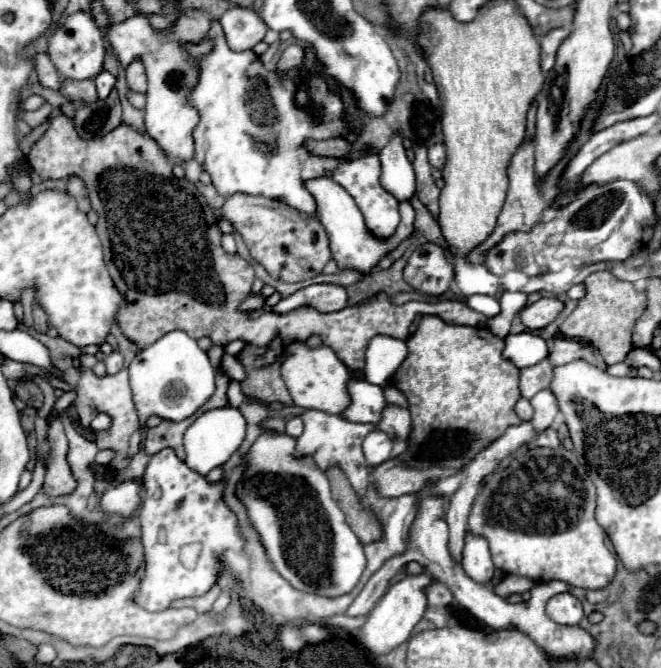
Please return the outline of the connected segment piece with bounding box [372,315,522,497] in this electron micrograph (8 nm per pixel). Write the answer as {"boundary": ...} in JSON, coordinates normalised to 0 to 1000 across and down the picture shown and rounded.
{"boundary":[[[644,472],[614,513],[617,531],[599,552],[593,576],[617,597],[623,645],[611,678],[581,690],[563,708],[581,744],[635,738],[648,723],[696,708],[772,636],[790,633],[778,615],[787,597],[784,549],[759,534],[762,510],[735,490],[678,487],[666,475]]]}

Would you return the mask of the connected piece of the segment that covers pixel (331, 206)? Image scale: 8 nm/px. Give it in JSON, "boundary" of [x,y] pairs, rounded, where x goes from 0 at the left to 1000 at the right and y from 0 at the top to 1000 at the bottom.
{"boundary":[[[490,262],[490,265],[478,265],[478,268],[466,268],[460,274],[460,280],[478,298],[478,322],[499,355],[499,373],[502,373],[505,391],[514,397],[514,403],[563,406],[572,397],[575,385],[581,385],[590,373],[602,370],[605,361],[611,361],[626,346],[626,337],[623,337],[626,334],[626,313],[617,301],[605,304],[605,325],[608,328],[605,328],[599,349],[587,361],[575,361],[557,349],[551,328],[548,328],[548,319],[539,310],[539,301],[533,298],[533,292],[526,292],[526,286],[520,286],[520,280],[514,280],[514,274],[502,271],[502,265]]]}

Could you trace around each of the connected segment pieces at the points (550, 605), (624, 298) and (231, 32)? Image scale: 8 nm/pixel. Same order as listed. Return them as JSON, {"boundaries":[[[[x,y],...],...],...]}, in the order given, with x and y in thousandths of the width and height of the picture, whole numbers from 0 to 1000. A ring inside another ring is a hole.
{"boundaries":[[[[844,888],[826,903],[826,921],[847,936],[874,936],[884,924],[880,903],[862,888]]],[[[905,406],[905,409],[896,409],[893,415],[887,415],[884,430],[887,430],[887,442],[874,451],[868,469],[847,487],[847,499],[862,507],[877,507],[877,510],[896,513],[899,519],[908,522],[908,528],[920,546],[944,540],[947,531],[956,525],[956,490],[965,478],[965,466],[959,466],[959,469],[950,466],[956,445],[965,442],[959,427],[950,421],[932,418],[923,406]],[[932,436],[944,436],[935,442],[935,457],[932,457]]],[[[357,7],[345,10],[345,16],[333,25],[333,37],[351,76],[381,73],[399,58],[402,49],[402,37],[387,16]]]]}

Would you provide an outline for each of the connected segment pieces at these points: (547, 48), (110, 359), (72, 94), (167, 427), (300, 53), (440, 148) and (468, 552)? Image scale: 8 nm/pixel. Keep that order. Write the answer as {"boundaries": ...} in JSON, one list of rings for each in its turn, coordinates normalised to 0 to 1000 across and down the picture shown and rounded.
{"boundaries":[[[[838,43],[838,46],[832,46],[829,52],[823,52],[820,58],[817,58],[817,70],[820,70],[820,106],[832,106],[835,100],[838,100],[838,88],[841,88],[841,76],[844,76],[844,70],[847,70],[847,64],[859,55],[859,49],[862,46],[856,46],[856,43]]],[[[172,525],[172,528],[166,528],[166,531],[157,537],[157,543],[160,543],[163,561],[172,561],[172,558],[179,558],[179,555],[188,549],[188,534],[185,534],[179,525]]],[[[97,118],[91,127],[91,142],[97,139],[97,145],[103,151],[127,151],[127,154],[139,154],[148,148],[145,142],[145,127],[142,118],[127,118],[127,121],[109,121],[109,118]]],[[[303,618],[272,630],[272,633],[260,633],[260,630],[245,630],[239,639],[230,639],[221,645],[221,657],[218,657],[218,675],[221,681],[233,681],[236,675],[245,675],[248,669],[263,672],[263,678],[278,687],[278,669],[275,669],[275,651],[278,645],[300,627]]],[[[454,67],[433,70],[427,85],[424,85],[424,91],[418,94],[418,109],[427,109],[427,112],[439,109],[448,97],[457,94],[457,88],[460,88],[460,73]]],[[[660,214],[648,223],[648,241],[654,244],[654,250],[669,253],[675,244],[675,220],[669,214]]],[[[705,795],[702,804],[699,849],[723,873],[741,873],[747,861],[747,843],[738,825],[738,810],[726,801],[714,801],[714,795]]]]}

